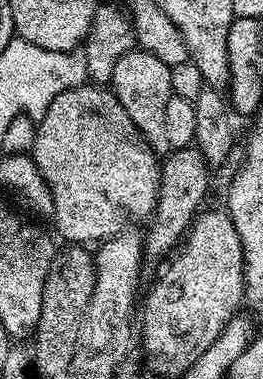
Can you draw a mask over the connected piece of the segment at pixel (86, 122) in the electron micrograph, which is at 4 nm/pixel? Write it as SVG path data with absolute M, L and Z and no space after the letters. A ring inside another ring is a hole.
M87 84L85 86L77 86L71 90L65 90L56 95L52 100L52 104L45 106L41 114L42 119L38 122L38 131L34 134L32 157L34 163L38 166L38 171L45 178L46 185L50 188L52 204L54 205L52 211L54 226L66 237L65 241L70 244L91 244L90 242L98 244L105 239L114 237L116 234L123 233L127 229L126 221L129 218L134 222L145 223L150 215L154 213L156 200L158 199L158 190L162 187L160 158L156 151L146 143L146 137L136 128L136 124L132 124L132 119L128 116L124 104L120 104L120 100L114 95L113 89L107 88L102 84Z

